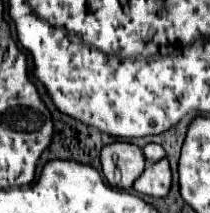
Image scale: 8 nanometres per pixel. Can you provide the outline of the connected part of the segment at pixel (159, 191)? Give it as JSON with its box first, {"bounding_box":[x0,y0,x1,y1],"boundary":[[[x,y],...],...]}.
{"bounding_box":[133,159,171,197],"boundary":[[[167,159],[147,165],[133,185],[135,191],[151,197],[165,197],[169,193],[169,187],[171,187],[171,169]]]}

